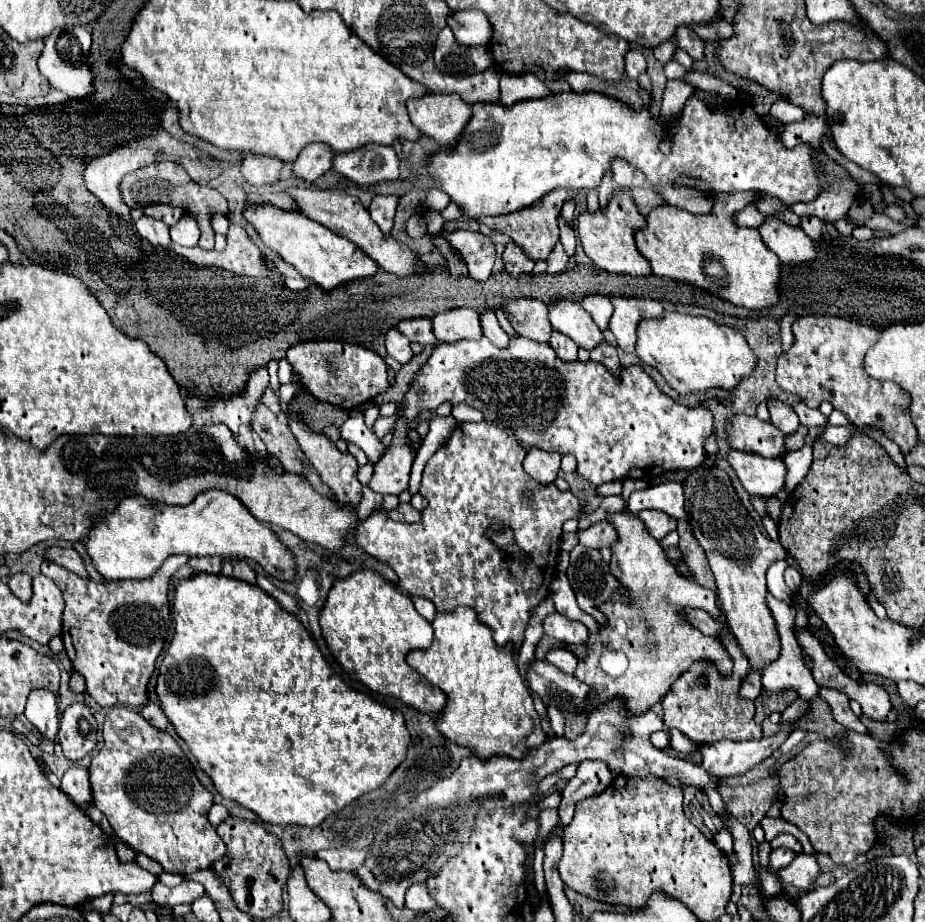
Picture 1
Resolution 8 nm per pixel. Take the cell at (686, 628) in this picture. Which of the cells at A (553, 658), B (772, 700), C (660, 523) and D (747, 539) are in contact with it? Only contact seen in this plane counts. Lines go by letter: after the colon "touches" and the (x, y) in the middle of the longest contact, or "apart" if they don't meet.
A: touches (576, 666)
B: apart
C: touches (645, 530)
D: touches (722, 611)

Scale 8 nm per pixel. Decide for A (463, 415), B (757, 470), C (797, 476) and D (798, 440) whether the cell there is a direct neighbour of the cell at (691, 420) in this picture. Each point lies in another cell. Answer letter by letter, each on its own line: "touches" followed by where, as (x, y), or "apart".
A: touches (471, 407)
B: apart
C: apart
D: apart

